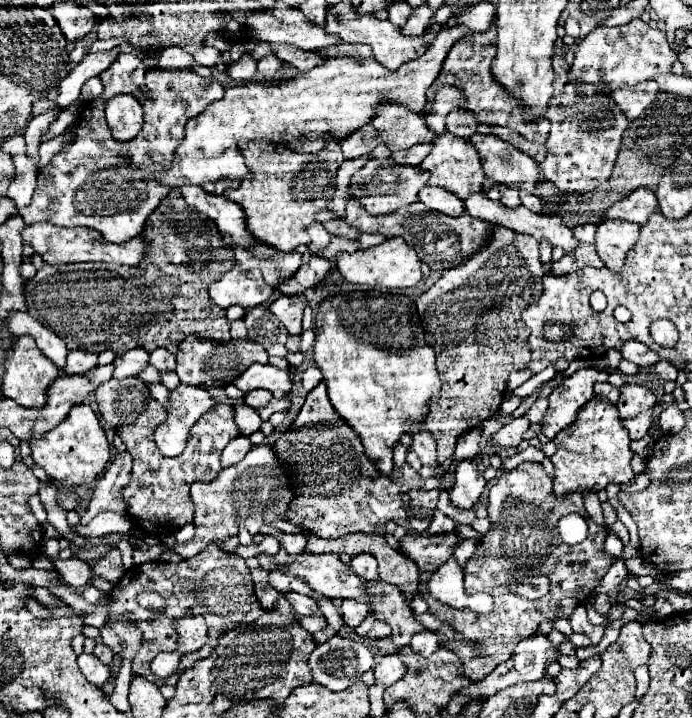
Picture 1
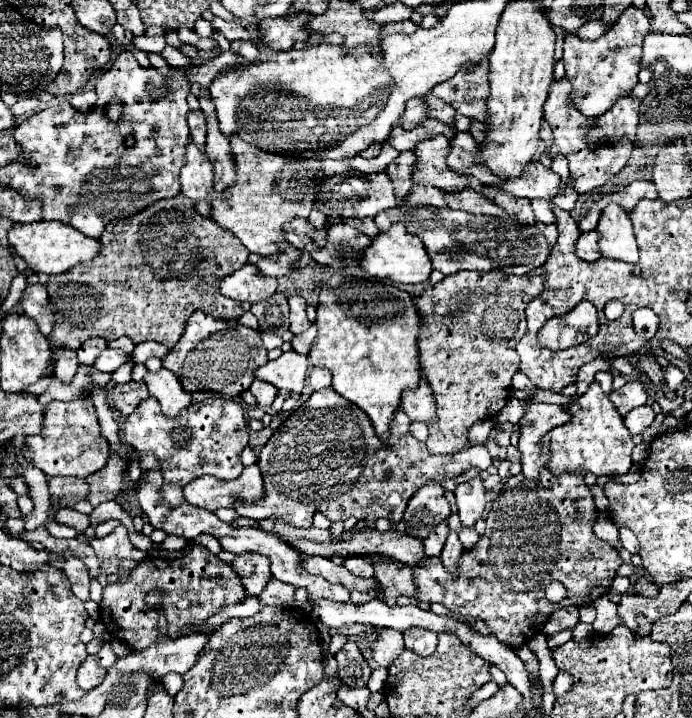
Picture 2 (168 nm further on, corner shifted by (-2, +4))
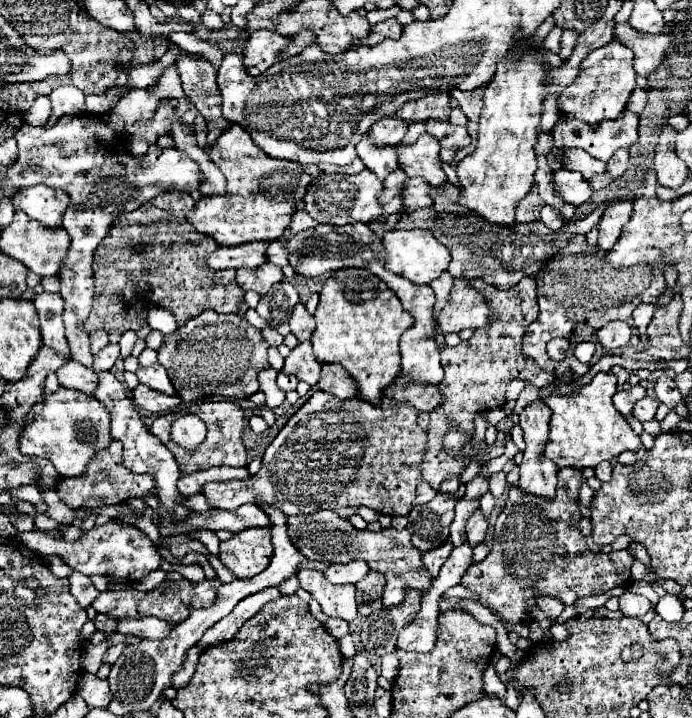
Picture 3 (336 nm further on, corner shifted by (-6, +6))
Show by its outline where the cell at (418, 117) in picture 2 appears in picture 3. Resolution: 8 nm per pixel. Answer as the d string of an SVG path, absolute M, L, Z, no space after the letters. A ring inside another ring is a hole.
M382 118L370 130L368 136L376 146L398 146L408 130L408 124L400 118Z

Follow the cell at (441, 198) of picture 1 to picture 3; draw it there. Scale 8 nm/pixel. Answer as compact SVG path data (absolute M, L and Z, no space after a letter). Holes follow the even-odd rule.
M408 178L404 184L404 208L406 210L418 210L432 206L432 198L428 196L428 184L422 178Z

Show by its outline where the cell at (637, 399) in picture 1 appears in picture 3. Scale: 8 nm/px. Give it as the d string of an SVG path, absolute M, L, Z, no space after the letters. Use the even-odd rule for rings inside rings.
M638 384L638 386L632 386L628 390L620 390L614 394L614 406L616 410L622 414L622 416L630 416L632 414L632 406L636 404L636 400L644 398L646 396L646 390Z

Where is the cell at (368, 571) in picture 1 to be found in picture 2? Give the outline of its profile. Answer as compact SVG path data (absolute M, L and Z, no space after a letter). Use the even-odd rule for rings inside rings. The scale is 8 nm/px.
M348 556L344 566L354 576L362 576L362 578L372 578L374 576L374 568L372 568L372 562L370 562L370 556Z

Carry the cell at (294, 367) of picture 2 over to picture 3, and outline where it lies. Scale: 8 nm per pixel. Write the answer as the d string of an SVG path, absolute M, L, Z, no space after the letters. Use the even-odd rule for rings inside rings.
M302 342L290 352L290 356L286 358L282 370L288 372L288 374L294 374L298 380L308 382L310 386L316 386L318 378L320 378L322 362L314 356L312 344L310 342Z

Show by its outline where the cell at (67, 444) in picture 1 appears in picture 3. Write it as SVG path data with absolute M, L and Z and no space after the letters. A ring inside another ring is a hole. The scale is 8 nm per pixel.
M60 386L56 392L42 400L44 408L34 416L30 424L24 426L18 450L30 458L46 458L54 464L60 476L80 476L90 462L90 458L112 442L110 436L110 416L102 402L78 390Z

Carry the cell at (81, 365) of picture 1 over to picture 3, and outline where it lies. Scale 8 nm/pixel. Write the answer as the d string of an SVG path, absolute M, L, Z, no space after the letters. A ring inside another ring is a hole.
M94 330L90 334L90 350L92 350L92 354L98 354L104 346L108 346L108 334L104 330Z

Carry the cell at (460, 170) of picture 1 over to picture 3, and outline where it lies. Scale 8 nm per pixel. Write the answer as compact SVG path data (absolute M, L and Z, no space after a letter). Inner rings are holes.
M420 134L414 144L402 146L396 152L398 166L406 172L406 176L424 178L430 186L442 186L446 182L446 174L438 158L440 144L430 134Z

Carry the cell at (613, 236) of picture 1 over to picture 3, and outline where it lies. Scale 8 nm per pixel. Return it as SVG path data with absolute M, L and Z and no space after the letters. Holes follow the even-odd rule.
M620 200L620 202L612 202L608 204L608 208L604 210L600 222L598 222L598 246L602 250L610 250L616 240L622 234L622 226L628 222L628 218L632 216L632 202L628 200Z

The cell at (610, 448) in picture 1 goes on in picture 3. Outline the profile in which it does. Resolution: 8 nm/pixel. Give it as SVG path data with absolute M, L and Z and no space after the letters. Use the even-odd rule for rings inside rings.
M598 372L586 386L574 390L572 394L550 394L544 404L552 410L550 436L544 448L544 456L556 466L564 468L596 468L602 460L612 460L624 450L638 452L642 446L640 438L632 432L626 418L614 408L612 396L616 394L616 376L610 372Z

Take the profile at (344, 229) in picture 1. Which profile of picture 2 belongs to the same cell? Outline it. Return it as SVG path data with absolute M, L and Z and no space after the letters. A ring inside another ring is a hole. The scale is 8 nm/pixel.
M348 218L348 220L344 220L344 222L348 222L352 228L356 228L356 230L360 230L360 232L364 232L366 236L376 236L378 234L378 228L374 226L374 220L372 218L362 218L362 220L356 220L356 218Z

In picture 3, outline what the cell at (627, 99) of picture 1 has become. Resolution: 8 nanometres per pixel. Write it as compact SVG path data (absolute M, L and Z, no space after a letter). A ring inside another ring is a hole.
M624 110L618 120L600 122L598 128L590 128L578 120L558 120L552 128L556 148L582 148L594 158L610 160L618 148L630 148L638 138L638 116Z

